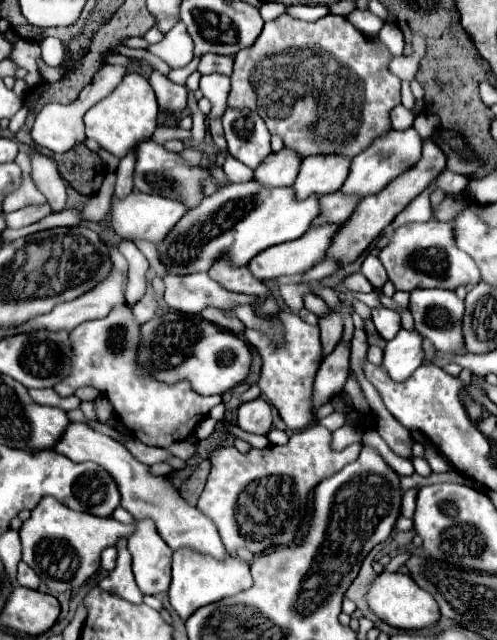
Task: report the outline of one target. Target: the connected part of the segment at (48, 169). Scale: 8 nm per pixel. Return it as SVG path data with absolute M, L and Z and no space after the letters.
M40 153L32 155L32 175L36 177L38 189L46 195L48 205L54 213L66 209L66 183L58 173L56 163Z

